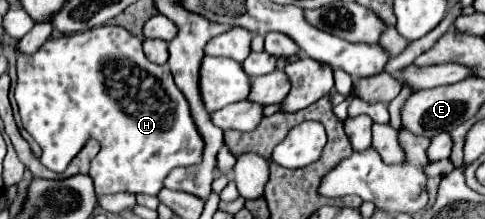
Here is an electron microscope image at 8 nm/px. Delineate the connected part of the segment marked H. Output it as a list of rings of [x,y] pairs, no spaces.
[[[100,25],[96,29],[88,29],[84,33],[74,33],[74,35],[62,35],[56,39],[48,39],[34,55],[20,55],[18,53],[18,85],[16,85],[16,103],[20,109],[20,117],[22,117],[22,125],[24,129],[34,137],[34,141],[42,147],[42,157],[40,163],[44,167],[48,167],[50,171],[62,173],[68,163],[76,157],[76,153],[84,147],[84,143],[88,139],[96,139],[100,143],[100,151],[98,155],[92,159],[90,165],[90,177],[94,179],[94,189],[98,195],[106,195],[106,193],[144,193],[144,195],[158,195],[158,191],[162,189],[162,183],[166,179],[166,175],[174,169],[174,167],[186,167],[186,165],[196,165],[202,161],[202,151],[204,151],[204,139],[190,115],[190,107],[186,97],[180,93],[180,89],[176,87],[170,67],[168,65],[156,65],[150,63],[142,51],[142,41],[138,37],[134,37],[132,33],[128,33],[124,27],[116,27],[116,25]]]

